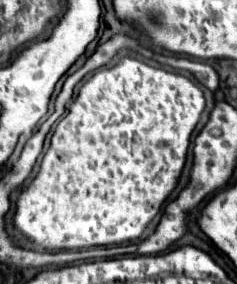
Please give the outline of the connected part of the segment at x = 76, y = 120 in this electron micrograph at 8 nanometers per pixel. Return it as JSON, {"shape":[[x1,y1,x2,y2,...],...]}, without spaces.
{"shape":[[130,57,112,69,102,67,80,87,76,101,58,121,38,175,18,197,16,227,46,249,88,249,136,241,176,187,190,135,204,107,202,89,180,73,158,71]]}

